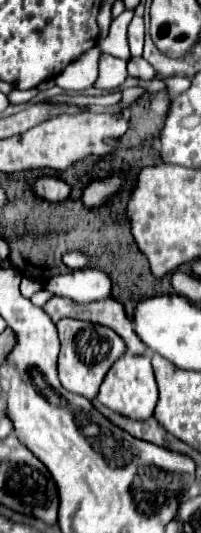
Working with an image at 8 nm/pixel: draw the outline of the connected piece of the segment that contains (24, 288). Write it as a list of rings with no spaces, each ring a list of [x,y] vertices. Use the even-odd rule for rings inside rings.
[[[22,278],[22,282],[20,282],[20,294],[24,296],[24,298],[30,298],[34,292],[38,292],[38,290],[42,290],[42,284],[40,282],[36,282],[36,280],[32,280],[32,278]]]

